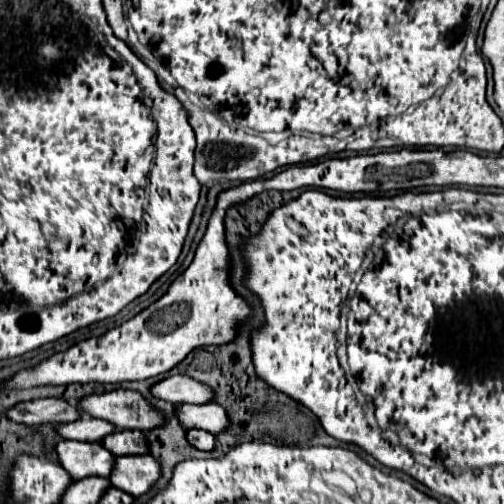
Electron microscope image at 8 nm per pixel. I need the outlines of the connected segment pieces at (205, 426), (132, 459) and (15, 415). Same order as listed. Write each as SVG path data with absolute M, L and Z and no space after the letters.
M208 402L208 404L178 404L176 406L176 416L178 422L184 428L200 428L212 434L222 432L226 428L226 412L218 408L218 404Z
M150 454L116 456L110 474L112 486L124 490L130 496L142 496L158 480L158 462Z
M40 398L30 402L20 402L6 412L8 420L26 426L38 424L62 424L72 422L80 416L80 410L60 398Z

